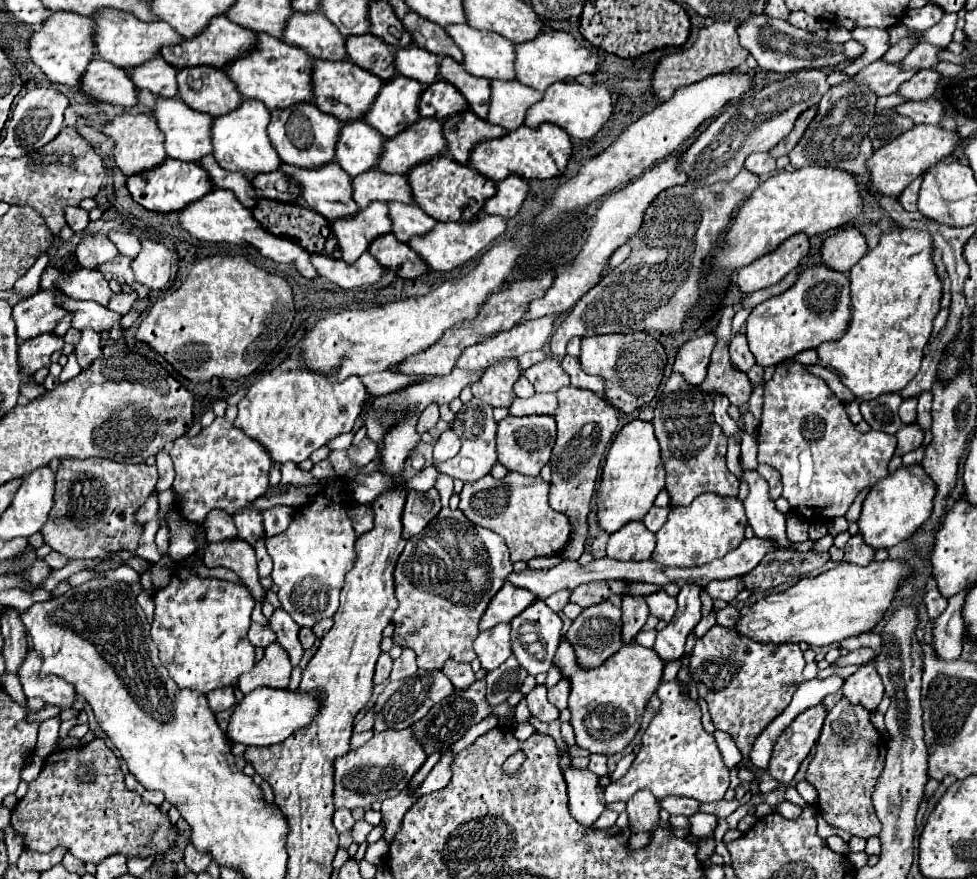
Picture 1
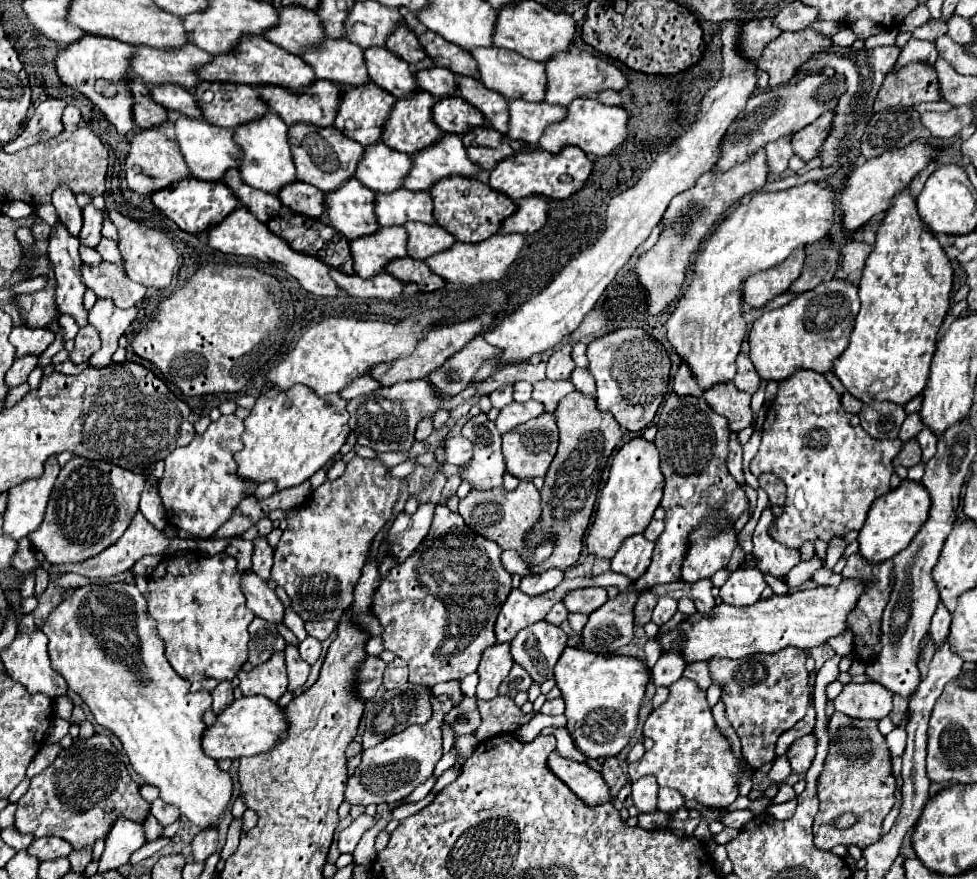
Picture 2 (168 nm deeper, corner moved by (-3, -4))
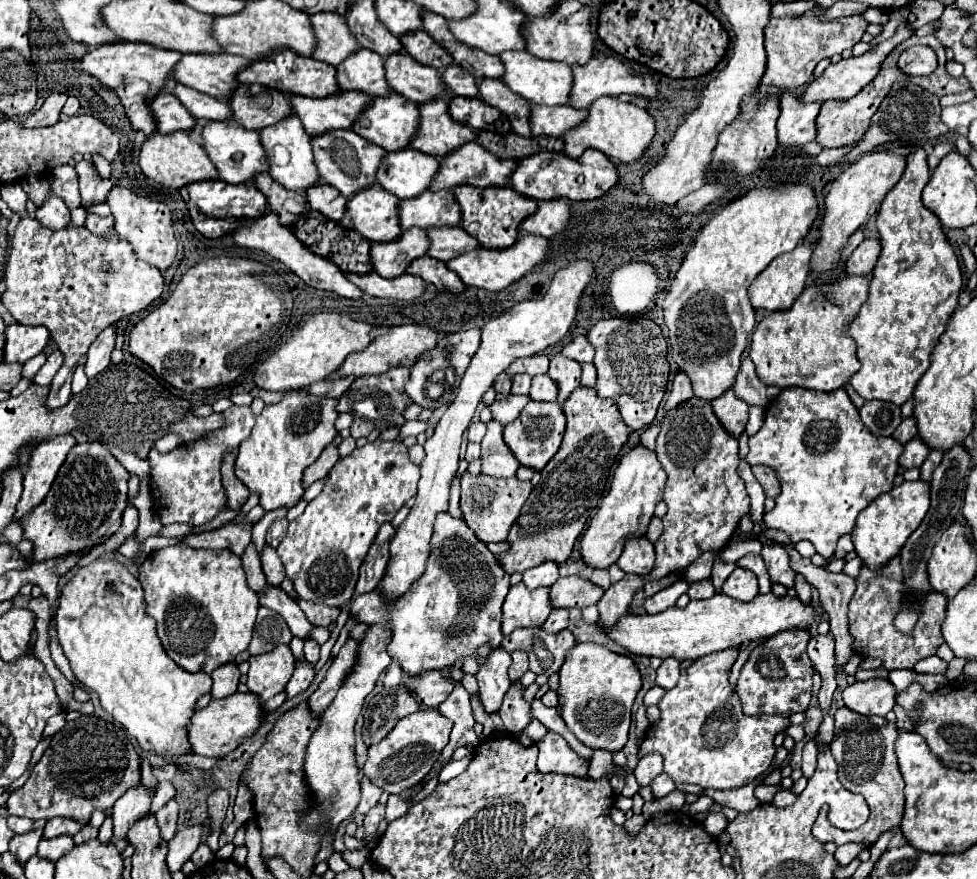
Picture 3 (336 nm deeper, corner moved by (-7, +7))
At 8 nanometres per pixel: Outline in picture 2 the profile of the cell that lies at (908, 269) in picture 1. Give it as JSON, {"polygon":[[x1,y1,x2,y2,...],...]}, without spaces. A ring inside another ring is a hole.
{"polygon":[[909,188,895,194,887,214,877,230,877,242,867,258,863,278,859,282,861,310,855,318,855,328,849,338,847,350,835,360,833,372,843,382,847,392,857,400,869,402,895,402,905,406,911,398,919,396,929,376,929,364,935,352,937,332,949,312,949,298,953,290,953,266,941,248,937,236,925,226,917,214,915,198]]}

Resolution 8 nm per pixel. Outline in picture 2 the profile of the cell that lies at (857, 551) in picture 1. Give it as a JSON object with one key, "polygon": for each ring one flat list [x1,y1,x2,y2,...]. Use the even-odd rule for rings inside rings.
{"polygon":[[859,554,849,556,841,576,843,578,855,578,859,582,865,584,863,594,859,596,857,606,851,610,851,614,847,616,847,628,853,634,853,656,855,660,867,664,871,660,875,660,879,656,879,646,881,646,881,614,883,608,889,602,889,594,891,594,891,574,893,574,893,562,881,562,881,564,867,564]]}

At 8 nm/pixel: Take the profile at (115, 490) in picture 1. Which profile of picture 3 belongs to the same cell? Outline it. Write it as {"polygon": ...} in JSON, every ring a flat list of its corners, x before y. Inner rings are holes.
{"polygon":[[93,441,75,445,59,469,47,499,35,507,27,519,19,521,23,527,23,537,35,545,33,559,39,561,65,555,81,551,87,545,99,545,107,541,119,529,121,515,129,505,127,483,129,471,101,443]]}

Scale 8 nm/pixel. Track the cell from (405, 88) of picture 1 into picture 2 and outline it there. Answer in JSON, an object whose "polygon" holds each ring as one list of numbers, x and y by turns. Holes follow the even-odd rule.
{"polygon":[[423,90,415,92,411,98,397,100,391,110,391,118,385,124,383,142,389,148,409,156,439,142,445,134,437,130,431,118,433,104,435,100,431,94]]}

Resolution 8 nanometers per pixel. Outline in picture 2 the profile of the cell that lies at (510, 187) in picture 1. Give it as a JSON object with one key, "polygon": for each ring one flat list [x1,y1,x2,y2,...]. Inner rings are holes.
{"polygon":[[529,196,523,198,517,204,517,212,503,222,501,232,503,234,535,234,539,232,549,218,549,208,547,200,541,196]]}

